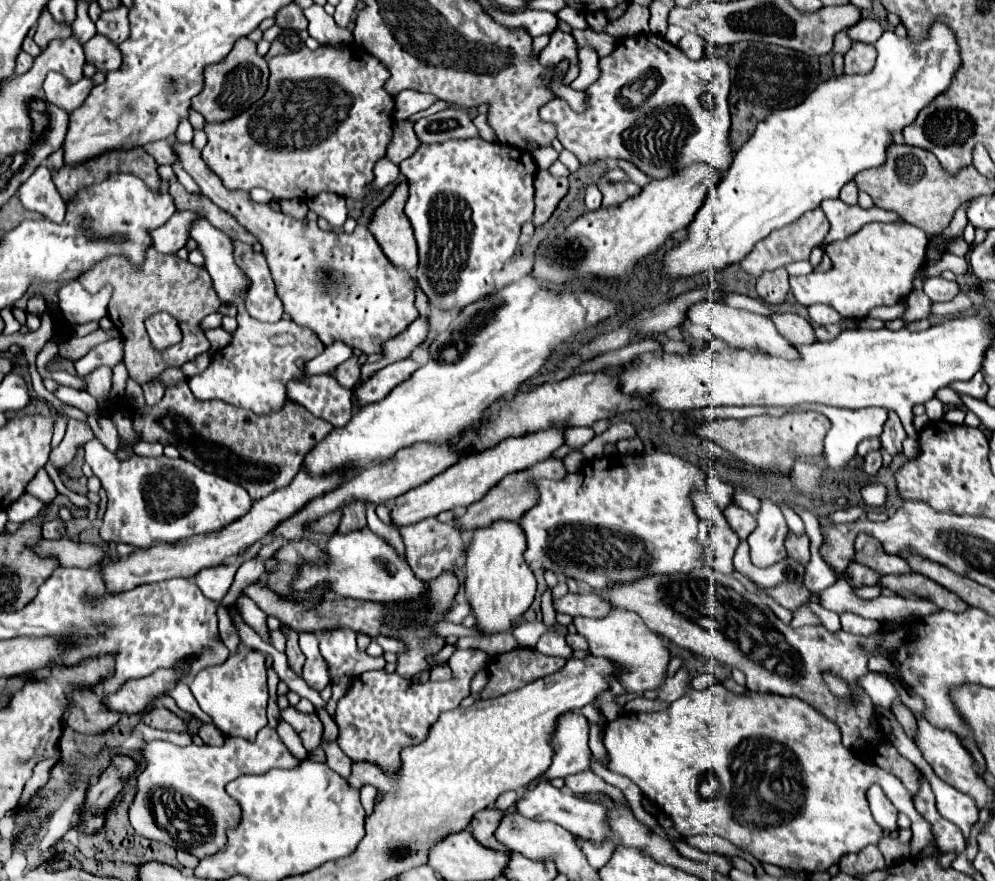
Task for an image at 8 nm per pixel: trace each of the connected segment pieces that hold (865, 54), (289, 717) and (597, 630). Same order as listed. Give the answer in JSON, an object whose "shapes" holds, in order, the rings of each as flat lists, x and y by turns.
{"shapes":[[[852,42,852,48,844,54,844,74,866,74,874,68,876,50,872,44]],[[288,706,282,710,282,720,286,720,298,732,306,750,312,750,318,746,318,738,322,734,322,724,318,722,316,712,304,714,304,712,298,712,294,706]],[[614,610,606,618,574,618,576,630,588,638,590,654,604,656,606,660,618,664,618,682,624,686,626,692,642,694,646,690,654,690,662,684,670,664,670,652,664,646,662,638,652,632,644,620,636,612]]]}

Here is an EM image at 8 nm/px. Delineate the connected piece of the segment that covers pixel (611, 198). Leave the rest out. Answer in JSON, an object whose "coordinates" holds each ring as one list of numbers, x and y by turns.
{"coordinates":[[602,182,602,184,598,184,598,188,600,188,602,196,604,196,604,200,602,200,604,206,618,206,618,204,622,204,628,198,638,196,638,192,642,190,634,182,618,182,618,184]]}

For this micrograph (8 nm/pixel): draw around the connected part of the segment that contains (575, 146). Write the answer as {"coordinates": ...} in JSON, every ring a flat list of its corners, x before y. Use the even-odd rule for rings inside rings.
{"coordinates":[[628,36,616,44,612,54,600,58,602,74,598,82,594,82,586,92,590,92,590,108,586,112,576,114,570,110,566,100,550,100,540,108,540,118,544,122,552,122,558,128,558,140,570,150,580,164,590,164,596,160,618,158,632,162,638,170,648,174,654,180,662,180,672,176,674,172,682,172,690,164,704,162,718,172,726,172,732,164,732,138,730,138,730,106,728,94,732,88,730,68,720,56,704,56,702,60,690,60,676,46,666,42,660,36],[710,92,714,110,704,110,700,106,700,94]]}

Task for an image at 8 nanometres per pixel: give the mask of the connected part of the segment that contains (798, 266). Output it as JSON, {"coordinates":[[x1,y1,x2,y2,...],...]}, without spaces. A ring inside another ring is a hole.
{"coordinates":[[800,260,794,264,786,264,786,272,790,276,802,276,802,274,810,274,812,272,812,264,808,260]]}

